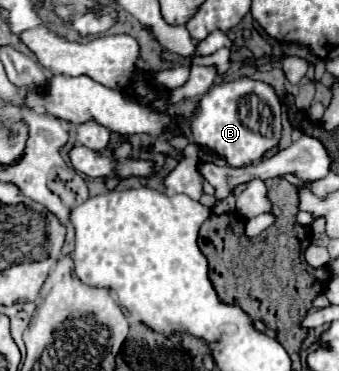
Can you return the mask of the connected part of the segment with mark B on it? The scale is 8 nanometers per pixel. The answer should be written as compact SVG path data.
M243 77L209 89L191 119L191 137L199 147L227 159L231 167L245 167L259 161L279 141L279 123L281 103L275 89L263 81Z

